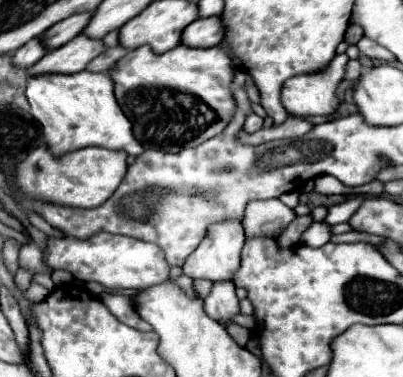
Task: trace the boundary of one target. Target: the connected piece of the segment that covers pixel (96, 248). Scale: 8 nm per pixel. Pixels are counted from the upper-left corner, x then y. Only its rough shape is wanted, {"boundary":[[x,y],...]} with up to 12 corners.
{"boundary":[[98,233],[48,239],[46,265],[106,289],[168,279],[154,243]]}

